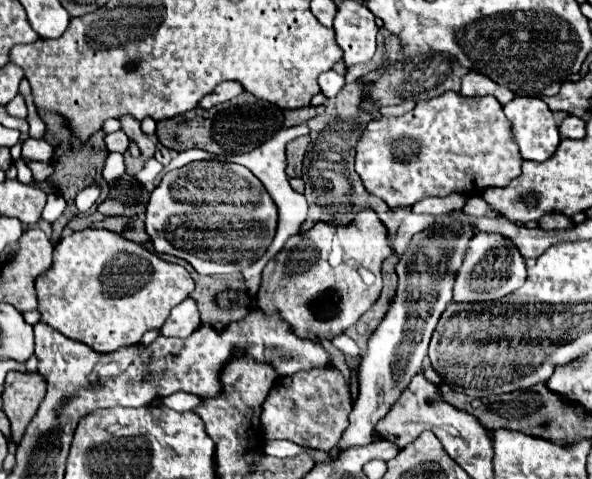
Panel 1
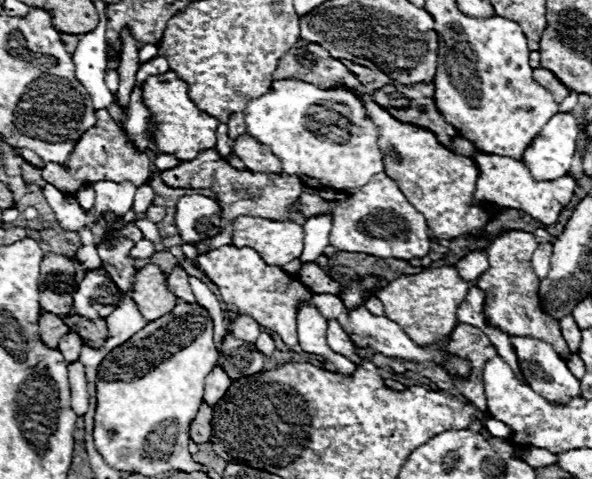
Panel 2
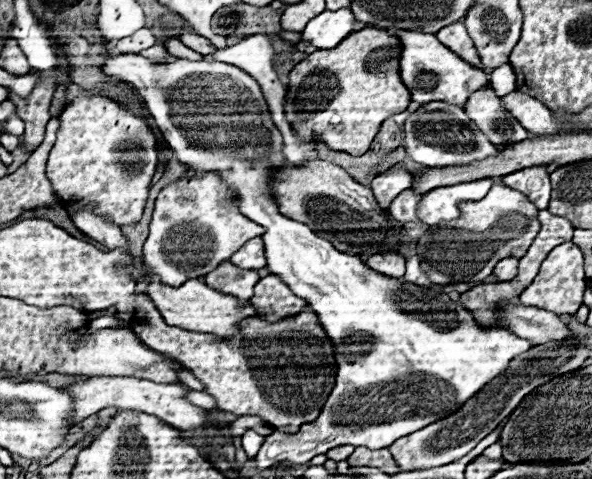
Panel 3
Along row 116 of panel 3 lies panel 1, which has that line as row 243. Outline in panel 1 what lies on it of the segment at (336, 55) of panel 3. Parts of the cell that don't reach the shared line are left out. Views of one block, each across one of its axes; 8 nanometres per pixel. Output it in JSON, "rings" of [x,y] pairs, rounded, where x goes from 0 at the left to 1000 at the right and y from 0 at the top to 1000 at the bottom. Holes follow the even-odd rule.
{"rings":[[[608,438],[595,472],[534,468],[527,480],[493,493],[480,522],[473,522],[473,530],[466,530],[466,539],[449,551],[443,568],[443,593],[432,614],[432,639],[453,660],[470,656],[507,706],[530,710],[534,718],[541,718],[547,706],[561,710],[588,681],[601,676],[605,664],[635,630],[645,605],[642,555],[645,543],[662,530],[655,505],[655,480],[649,480],[649,468],[628,438]]]}

